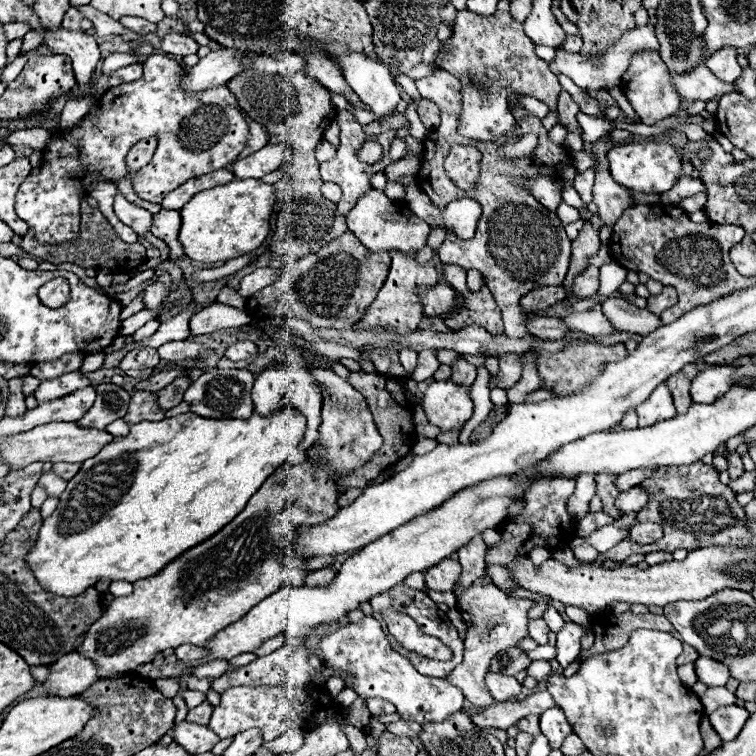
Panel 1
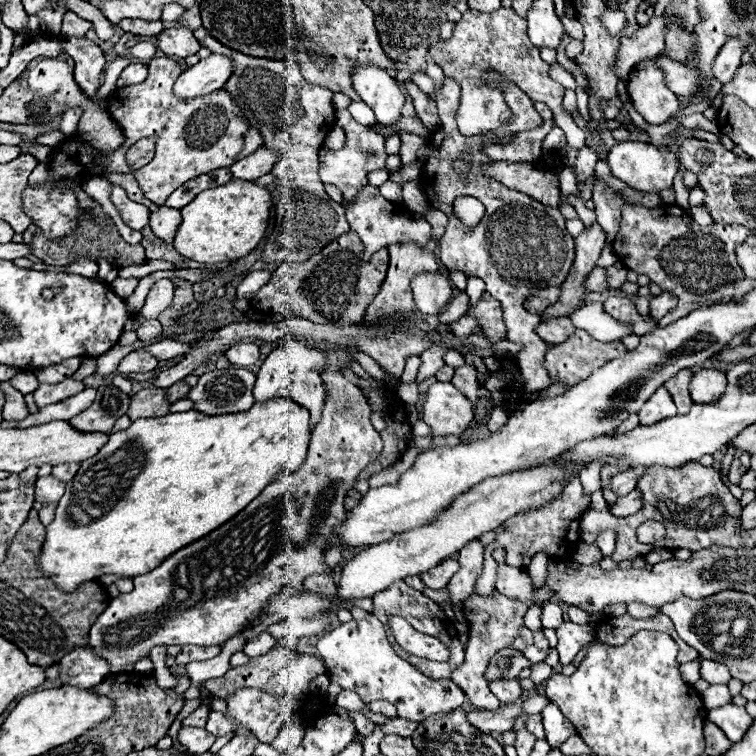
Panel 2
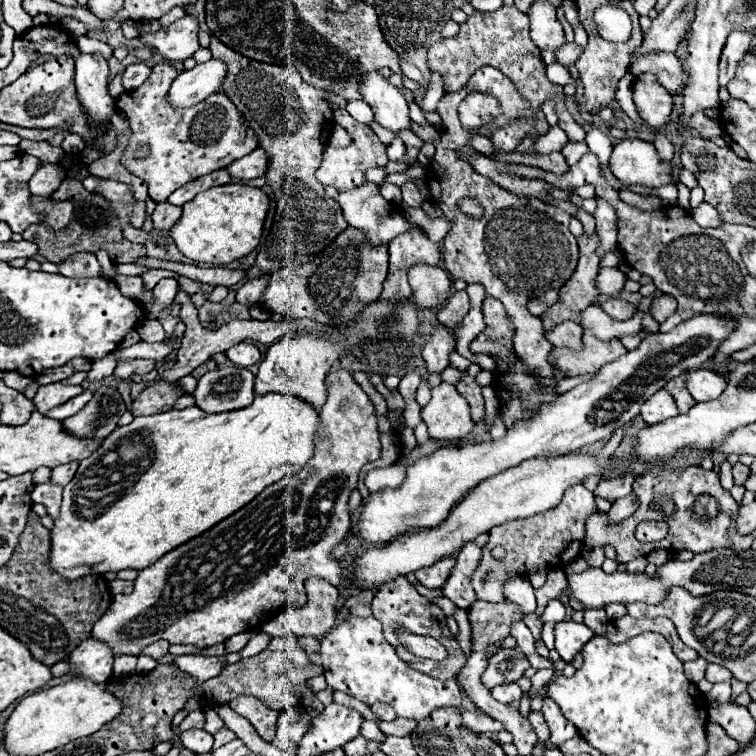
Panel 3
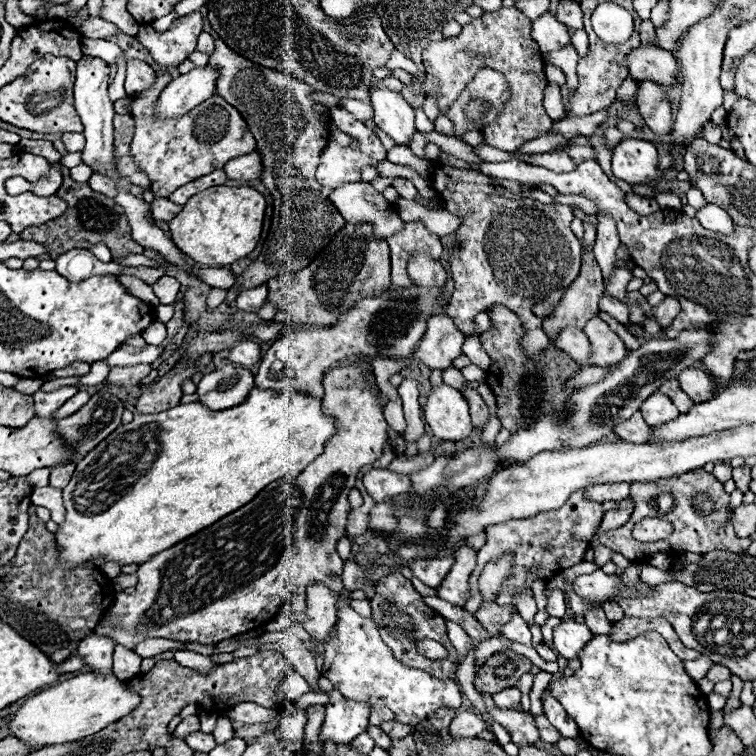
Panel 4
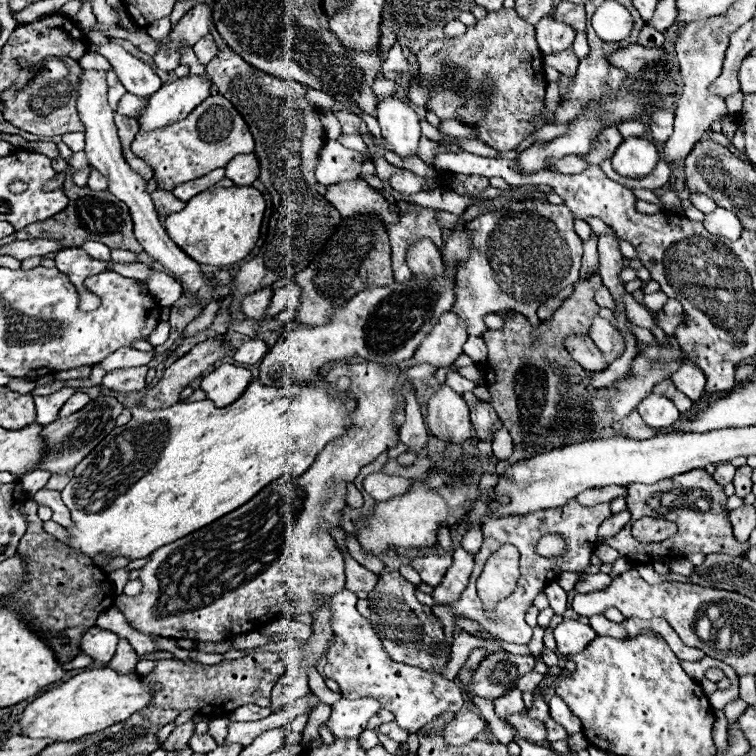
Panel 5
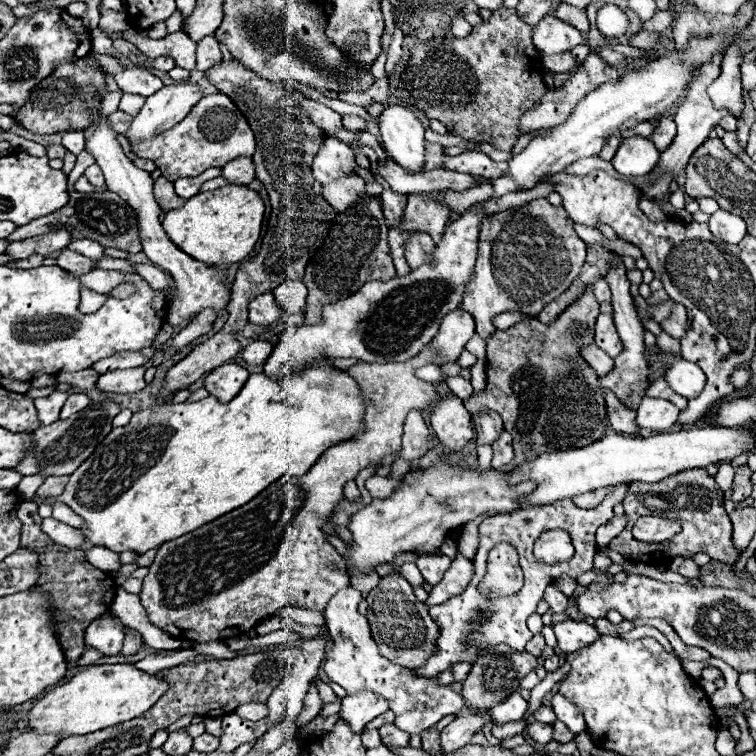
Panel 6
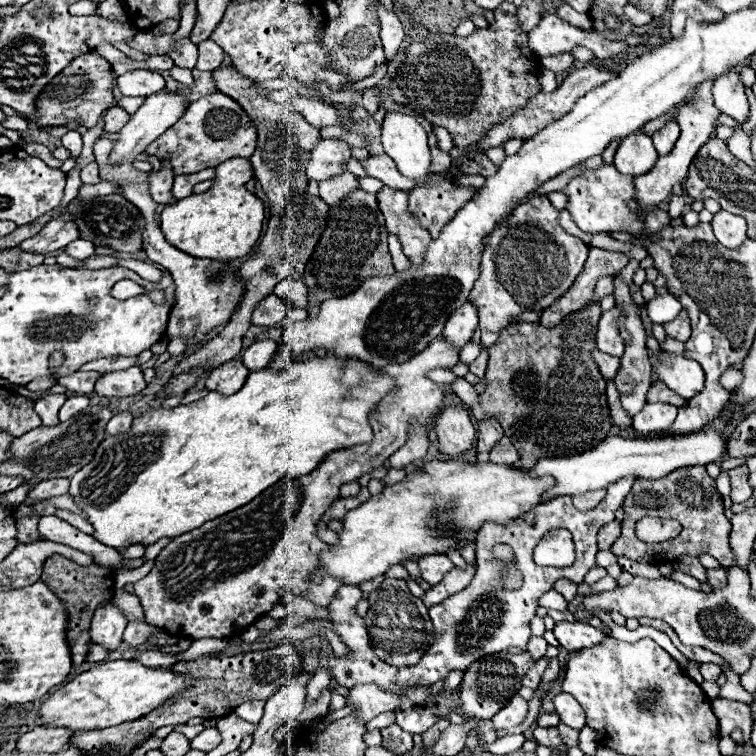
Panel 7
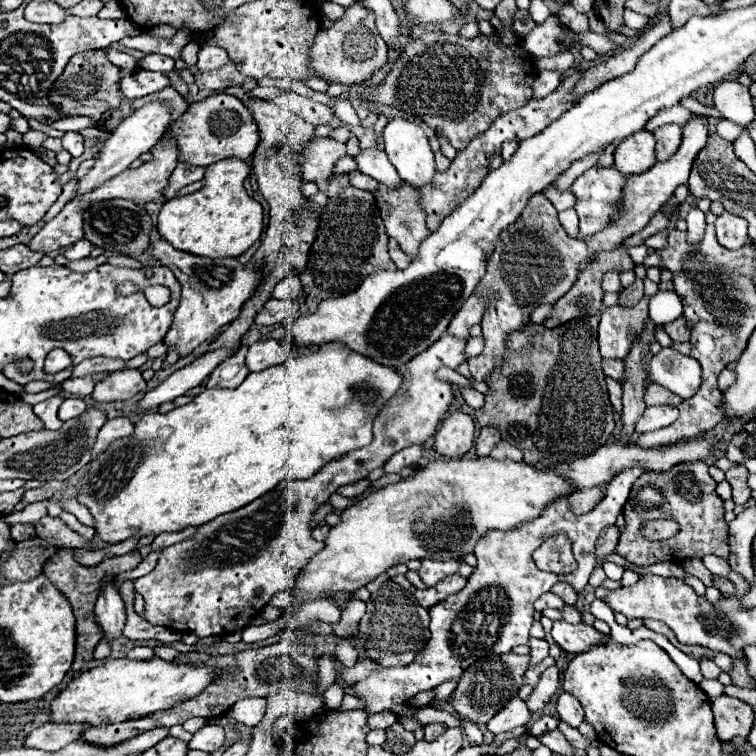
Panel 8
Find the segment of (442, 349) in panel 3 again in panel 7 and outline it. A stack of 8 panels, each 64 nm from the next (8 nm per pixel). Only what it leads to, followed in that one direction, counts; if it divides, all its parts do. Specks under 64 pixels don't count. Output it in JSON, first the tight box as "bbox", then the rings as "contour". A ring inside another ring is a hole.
{"bbox":[442,304,478,350],"contour":[[[464,304],[460,306],[454,314],[450,314],[450,318],[444,324],[442,330],[442,338],[456,350],[460,350],[464,344],[470,342],[472,332],[478,326],[478,314],[476,308],[472,304]]]}

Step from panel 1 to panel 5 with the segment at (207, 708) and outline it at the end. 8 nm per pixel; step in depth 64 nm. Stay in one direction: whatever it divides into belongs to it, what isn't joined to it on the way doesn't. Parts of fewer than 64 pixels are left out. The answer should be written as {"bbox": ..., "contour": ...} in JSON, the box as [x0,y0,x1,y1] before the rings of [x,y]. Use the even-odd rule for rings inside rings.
{"bbox":[164,720,196,750],"contour":[[[188,720],[186,724],[176,726],[174,732],[168,736],[168,740],[164,742],[164,750],[180,750],[180,748],[186,748],[190,736],[194,734],[194,728],[196,728],[196,722],[194,720]]]}

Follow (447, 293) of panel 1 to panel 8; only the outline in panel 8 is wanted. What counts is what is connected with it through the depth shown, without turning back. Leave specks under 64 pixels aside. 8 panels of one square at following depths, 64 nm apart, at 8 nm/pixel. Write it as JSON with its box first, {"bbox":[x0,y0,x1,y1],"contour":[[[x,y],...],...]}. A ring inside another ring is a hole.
{"bbox":[374,184,430,258],"contour":[[[380,184],[374,198],[388,236],[396,238],[410,258],[416,258],[422,240],[430,236],[424,212],[418,206],[418,190],[412,186],[388,188]]]}

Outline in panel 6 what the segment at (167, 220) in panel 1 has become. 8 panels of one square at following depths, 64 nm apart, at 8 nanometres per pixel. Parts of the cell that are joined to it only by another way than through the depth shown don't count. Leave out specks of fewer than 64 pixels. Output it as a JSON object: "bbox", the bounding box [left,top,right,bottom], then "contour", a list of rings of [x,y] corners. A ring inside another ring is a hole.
{"bbox":[153,178,184,212],"contour":[[[164,178],[156,180],[156,184],[153,185],[153,194],[156,202],[162,206],[162,212],[184,206],[184,200],[174,194],[174,186],[170,182],[166,182]]]}

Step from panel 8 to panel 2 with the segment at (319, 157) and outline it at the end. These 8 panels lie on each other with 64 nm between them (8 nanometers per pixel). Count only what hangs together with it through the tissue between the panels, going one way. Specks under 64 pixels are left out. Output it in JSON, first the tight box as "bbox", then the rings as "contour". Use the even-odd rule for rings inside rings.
{"bbox":[320,109,386,202],"contour":[[[340,109],[335,111],[335,123],[338,126],[344,128],[346,132],[346,142],[344,142],[344,148],[336,150],[336,152],[328,152],[322,160],[320,160],[320,180],[324,184],[334,184],[342,190],[342,196],[346,202],[350,202],[352,198],[356,198],[356,194],[368,184],[368,174],[372,170],[382,170],[386,168],[386,148],[384,148],[384,142],[386,138],[380,136],[378,132],[370,130],[368,126],[358,124],[354,122],[354,118],[350,116],[350,112],[347,109]],[[368,152],[374,152],[374,156],[368,158]]]}

